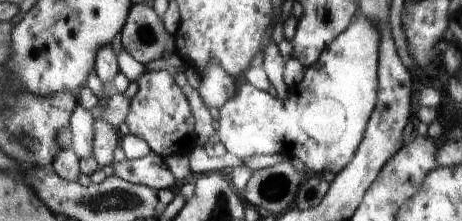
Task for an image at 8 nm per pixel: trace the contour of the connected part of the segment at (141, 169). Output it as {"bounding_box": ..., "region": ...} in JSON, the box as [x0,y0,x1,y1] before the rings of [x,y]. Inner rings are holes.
{"bounding_box":[113,154,175,192],"region":[[[149,154],[141,160],[115,162],[113,168],[117,170],[117,176],[121,180],[137,184],[137,186],[147,186],[157,192],[171,190],[175,186],[175,176],[169,170],[167,160],[157,154]]]}

